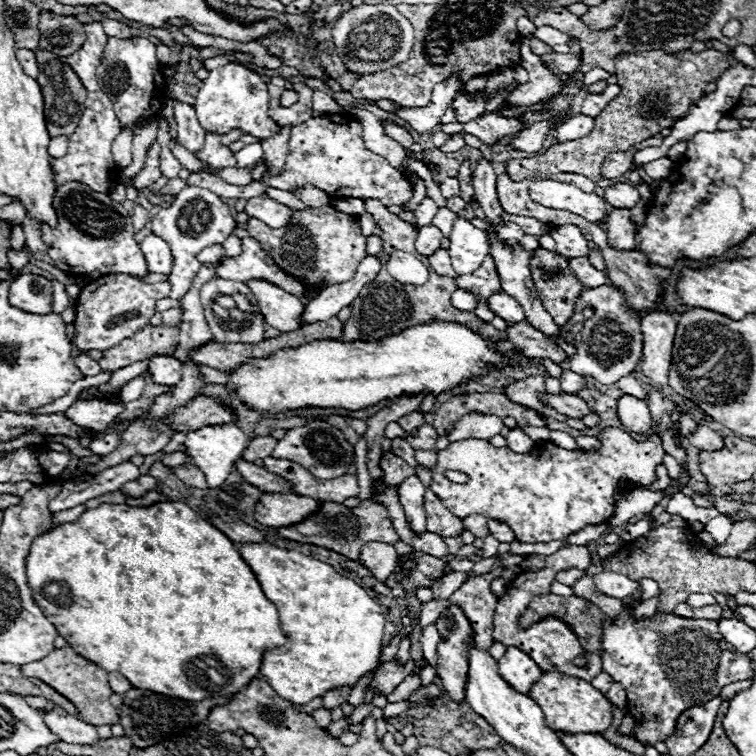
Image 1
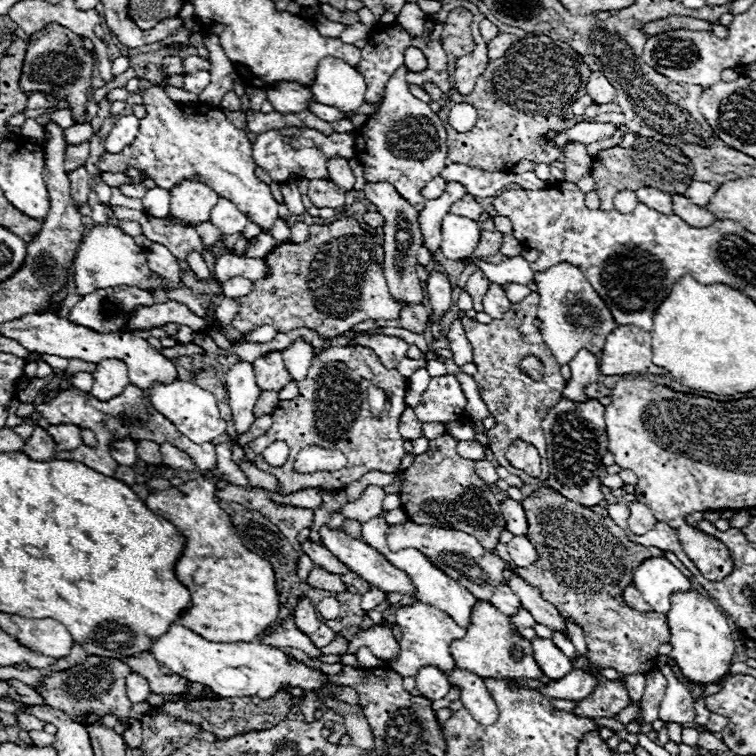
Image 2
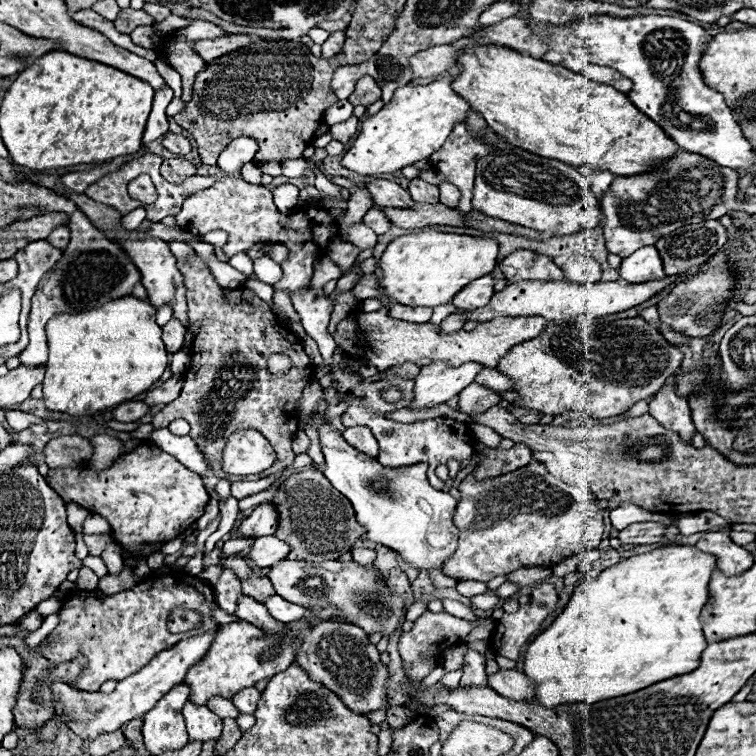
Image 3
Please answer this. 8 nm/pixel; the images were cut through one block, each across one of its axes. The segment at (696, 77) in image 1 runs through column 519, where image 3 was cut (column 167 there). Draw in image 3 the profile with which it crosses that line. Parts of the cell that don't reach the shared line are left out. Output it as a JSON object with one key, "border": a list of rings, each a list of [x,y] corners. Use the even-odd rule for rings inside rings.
{"border":[[[170,158],[170,160],[164,160],[162,162],[162,176],[164,178],[170,178],[170,176],[194,176],[196,174],[196,166],[190,164],[188,160],[184,158]]]}

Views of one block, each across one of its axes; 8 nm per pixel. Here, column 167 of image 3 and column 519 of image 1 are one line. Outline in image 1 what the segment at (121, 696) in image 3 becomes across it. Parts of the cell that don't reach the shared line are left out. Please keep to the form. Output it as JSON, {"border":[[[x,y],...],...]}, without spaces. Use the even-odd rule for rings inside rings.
{"border":[[[506,648],[506,654],[498,664],[498,672],[516,692],[522,692],[522,694],[528,694],[530,688],[542,676],[542,670],[538,668],[538,664],[534,664],[534,660],[518,648]]]}

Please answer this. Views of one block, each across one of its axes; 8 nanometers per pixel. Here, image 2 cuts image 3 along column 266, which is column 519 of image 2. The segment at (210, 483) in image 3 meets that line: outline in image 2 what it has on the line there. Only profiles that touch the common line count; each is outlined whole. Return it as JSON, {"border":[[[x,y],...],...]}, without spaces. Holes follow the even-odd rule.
{"border":[[[530,292],[520,304],[512,304],[502,320],[492,320],[490,324],[480,324],[476,320],[462,318],[466,338],[472,346],[474,364],[478,366],[478,372],[474,374],[474,380],[478,382],[478,392],[480,392],[482,400],[486,402],[488,410],[492,412],[492,416],[496,418],[496,426],[486,432],[486,436],[488,436],[486,444],[494,452],[498,464],[508,468],[511,473],[520,476],[526,484],[544,484],[546,476],[548,476],[546,464],[542,466],[542,476],[532,478],[526,472],[512,468],[510,462],[504,458],[504,454],[514,440],[524,440],[528,444],[534,444],[538,448],[538,454],[546,458],[546,442],[544,442],[544,432],[542,432],[542,420],[544,420],[546,412],[554,404],[558,404],[558,400],[562,398],[562,388],[564,388],[560,364],[554,360],[552,352],[542,342],[540,328],[532,324],[534,318],[536,318],[538,302],[540,302],[540,296],[536,292]],[[528,354],[538,356],[542,360],[544,368],[546,368],[540,382],[534,382],[532,378],[522,374],[520,368],[518,368],[520,360]]]}

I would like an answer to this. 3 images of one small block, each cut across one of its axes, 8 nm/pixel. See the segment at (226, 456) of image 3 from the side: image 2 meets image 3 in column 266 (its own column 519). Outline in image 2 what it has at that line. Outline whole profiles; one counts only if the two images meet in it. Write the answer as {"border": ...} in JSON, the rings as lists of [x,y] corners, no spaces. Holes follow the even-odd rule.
{"border":[[[518,440],[508,448],[506,458],[514,468],[520,468],[530,476],[540,476],[540,456],[534,446]]]}

